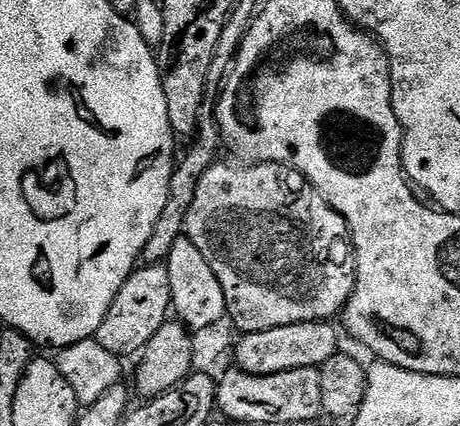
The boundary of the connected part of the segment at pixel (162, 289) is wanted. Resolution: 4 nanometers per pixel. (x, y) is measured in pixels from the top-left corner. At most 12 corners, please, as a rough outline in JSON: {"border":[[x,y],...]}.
{"border":[[166,264],[136,268],[95,332],[105,351],[142,354],[167,324]]}

